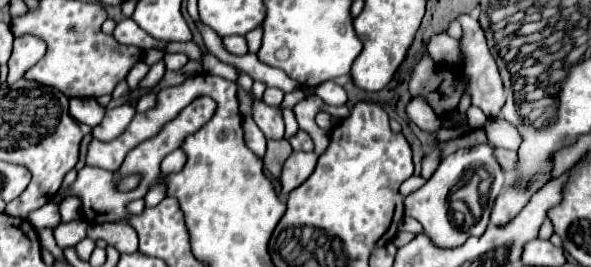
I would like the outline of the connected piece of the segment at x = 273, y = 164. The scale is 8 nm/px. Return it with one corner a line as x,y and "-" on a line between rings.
270,139
268,141
268,149
266,149
266,157
264,157
264,167
272,173
274,179
280,177
282,163
288,159
290,153
292,153
292,147
290,147
290,143
286,139
280,139
280,141

